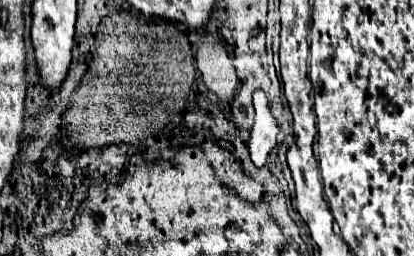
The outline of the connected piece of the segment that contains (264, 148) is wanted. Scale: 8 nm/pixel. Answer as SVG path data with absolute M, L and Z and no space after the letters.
M260 91L260 105L256 105L256 119L250 135L250 155L256 167L262 167L268 161L268 155L276 147L276 135L276 119L268 111L268 99L264 91Z

